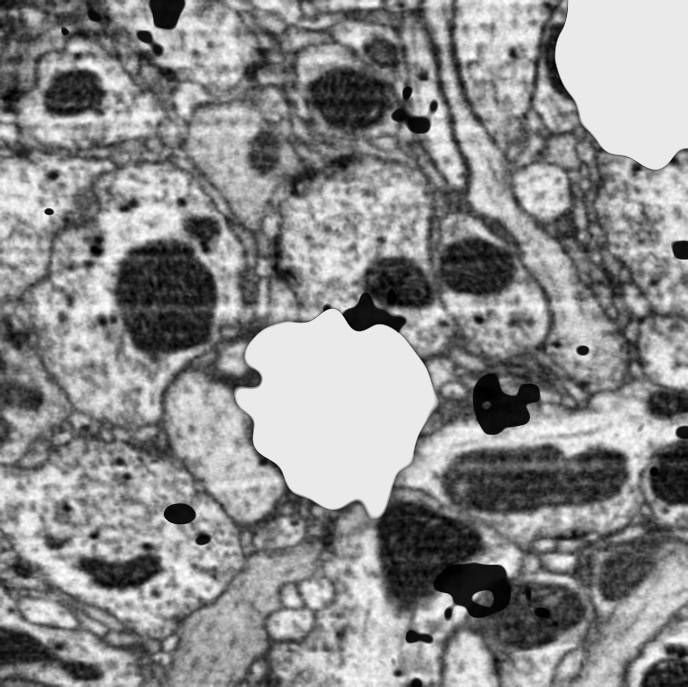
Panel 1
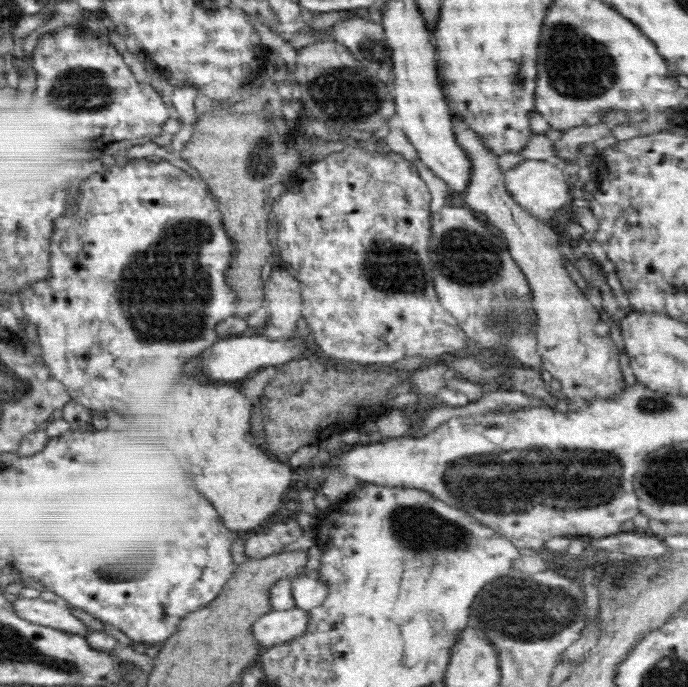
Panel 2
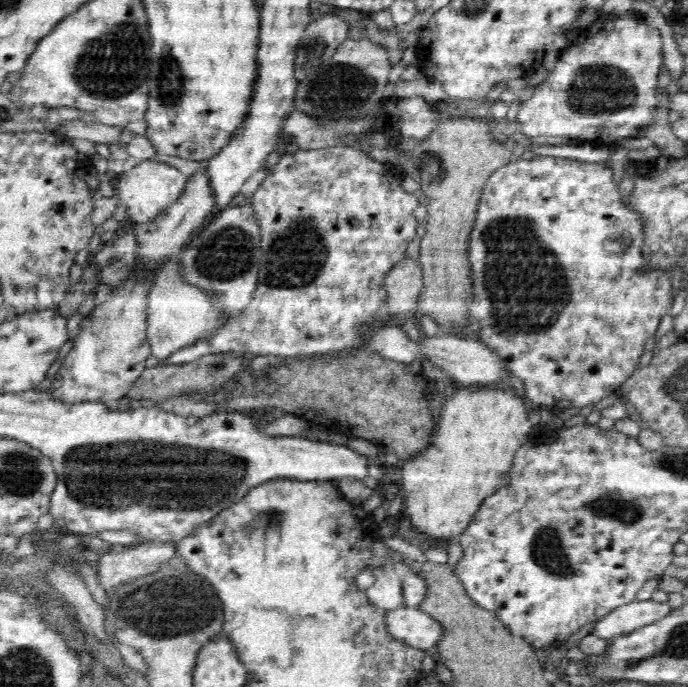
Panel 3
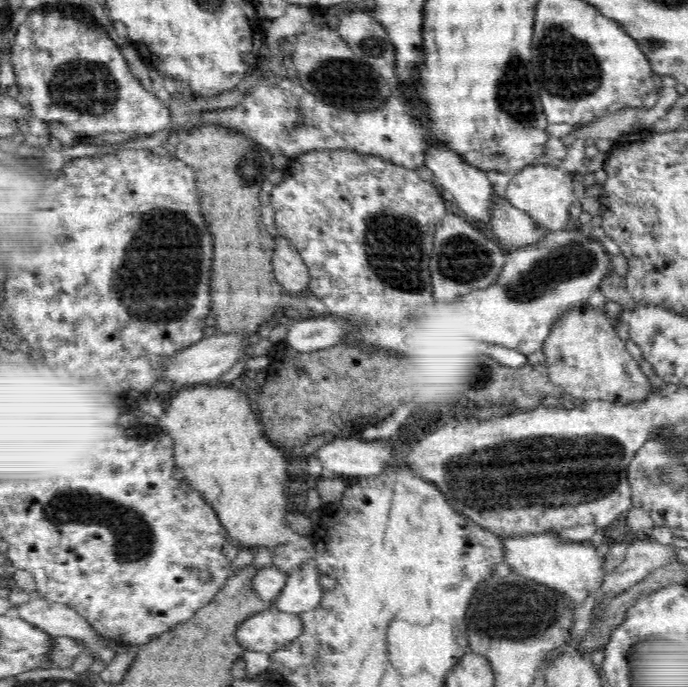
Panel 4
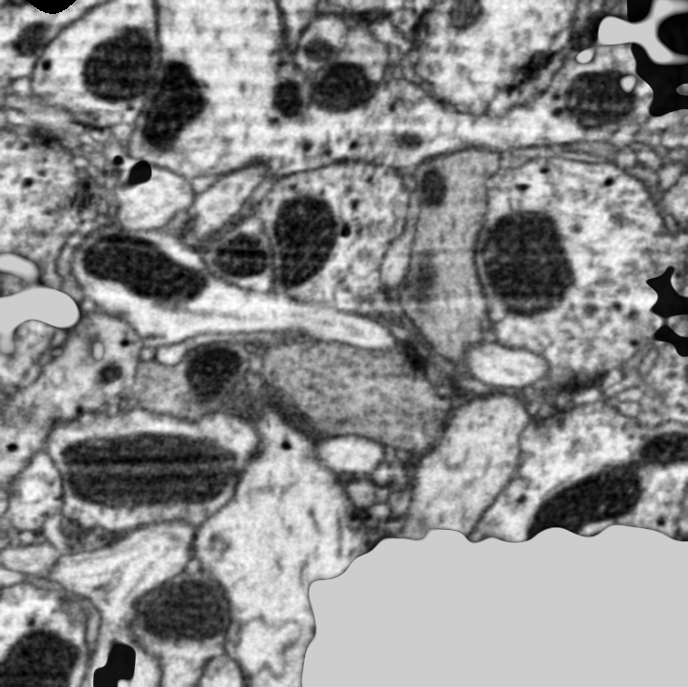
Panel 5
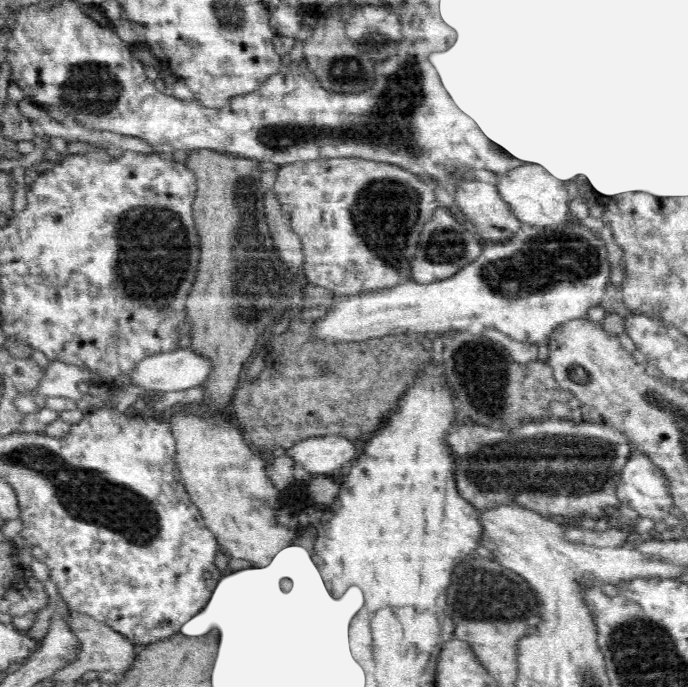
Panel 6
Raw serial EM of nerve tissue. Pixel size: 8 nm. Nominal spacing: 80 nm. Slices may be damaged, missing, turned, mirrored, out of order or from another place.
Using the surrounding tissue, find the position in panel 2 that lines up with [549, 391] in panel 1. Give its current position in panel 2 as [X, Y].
[541, 397]

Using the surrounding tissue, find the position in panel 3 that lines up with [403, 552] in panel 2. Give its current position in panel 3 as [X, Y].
[284, 552]

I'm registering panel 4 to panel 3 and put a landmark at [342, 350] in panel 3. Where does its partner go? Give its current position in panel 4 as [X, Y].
[349, 349]

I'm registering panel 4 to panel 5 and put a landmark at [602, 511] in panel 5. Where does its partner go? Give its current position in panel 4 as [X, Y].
[82, 518]

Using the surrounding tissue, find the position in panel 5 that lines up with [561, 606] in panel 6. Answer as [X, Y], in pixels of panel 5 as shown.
[125, 613]

